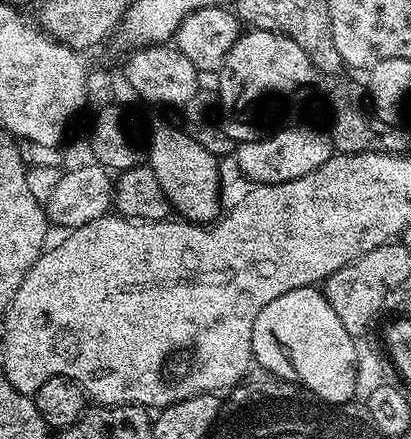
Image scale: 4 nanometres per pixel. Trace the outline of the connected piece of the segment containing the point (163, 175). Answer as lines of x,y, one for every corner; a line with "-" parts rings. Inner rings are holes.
172,125
154,126
148,133
146,164
154,171
158,183
162,183
162,191
168,196
168,202
183,220
198,225
207,225
221,216
221,162
214,155
210,155
206,147
194,143
192,136
185,133
183,128
176,126
175,129

